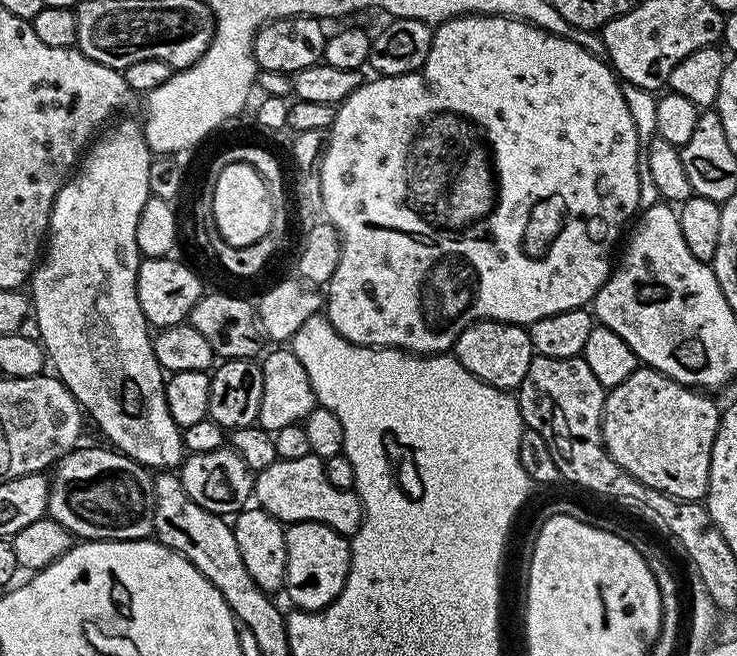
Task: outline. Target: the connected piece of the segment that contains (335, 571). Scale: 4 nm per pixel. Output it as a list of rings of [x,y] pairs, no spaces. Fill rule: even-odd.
[[[298,522],[297,524],[289,524],[284,529],[286,534],[286,574],[284,575],[283,591],[288,592],[288,596],[292,599],[291,607],[302,612],[323,612],[326,606],[330,606],[338,598],[338,594],[342,594],[342,590],[346,586],[346,578],[348,571],[352,565],[352,545],[349,537],[338,534],[330,526],[326,526],[322,522]]]

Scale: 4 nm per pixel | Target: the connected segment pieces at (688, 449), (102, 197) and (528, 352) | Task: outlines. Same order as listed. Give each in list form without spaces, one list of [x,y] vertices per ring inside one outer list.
[[[647,366],[637,367],[626,382],[614,386],[605,395],[602,414],[602,438],[610,458],[622,466],[635,480],[671,496],[673,500],[700,502],[708,495],[710,482],[710,454],[720,425],[721,405],[711,400],[711,395],[680,384],[666,374]]]
[[[124,120],[117,128],[111,128],[107,129],[107,132],[109,132],[105,140],[97,139],[87,149],[78,171],[66,181],[62,186],[62,190],[56,196],[56,201],[52,207],[52,217],[48,223],[46,251],[36,265],[36,271],[30,277],[32,306],[34,315],[38,320],[47,359],[50,361],[51,367],[52,364],[56,367],[53,368],[55,375],[60,377],[61,382],[70,390],[70,394],[74,394],[74,398],[80,404],[81,409],[90,417],[91,423],[93,420],[104,431],[105,438],[109,440],[105,441],[115,451],[131,456],[133,460],[137,460],[139,464],[143,464],[149,470],[176,470],[179,469],[186,456],[182,429],[177,426],[170,414],[166,391],[166,373],[154,358],[154,350],[152,349],[153,333],[150,331],[148,319],[142,314],[142,306],[138,302],[138,294],[136,293],[136,271],[140,268],[142,259],[138,250],[138,242],[136,241],[138,214],[142,214],[142,206],[146,206],[150,195],[148,179],[150,178],[150,166],[152,165],[154,154],[148,149],[148,143],[144,140],[144,129],[137,121],[135,124],[132,120]]]
[[[479,320],[462,334],[458,334],[454,345],[454,355],[470,374],[474,374],[482,382],[495,388],[505,390],[519,389],[522,378],[526,378],[526,370],[530,370],[533,358],[532,343],[527,327],[522,324],[507,324],[497,320]]]

